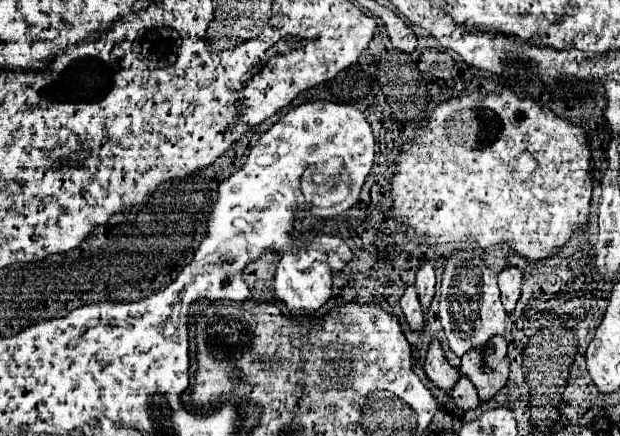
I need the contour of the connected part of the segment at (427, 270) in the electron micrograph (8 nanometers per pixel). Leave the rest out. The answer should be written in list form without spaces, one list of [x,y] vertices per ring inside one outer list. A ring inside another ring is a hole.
[[[425,261],[419,271],[417,271],[417,281],[415,281],[415,289],[419,293],[419,303],[425,311],[429,311],[429,305],[433,301],[435,295],[435,263],[433,261]]]

